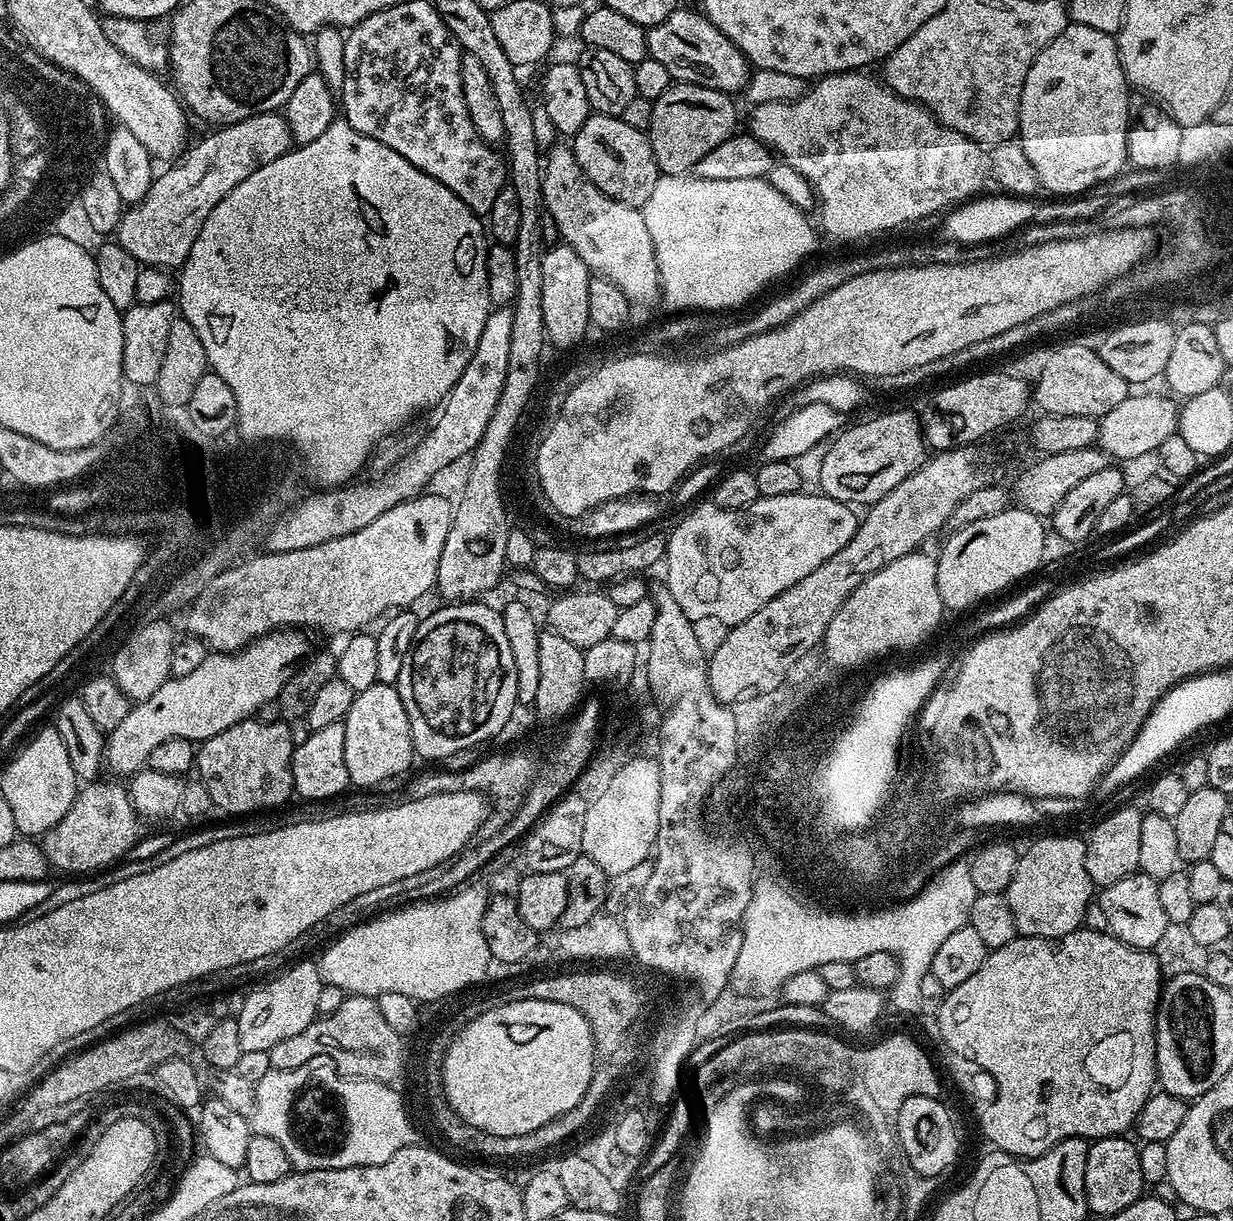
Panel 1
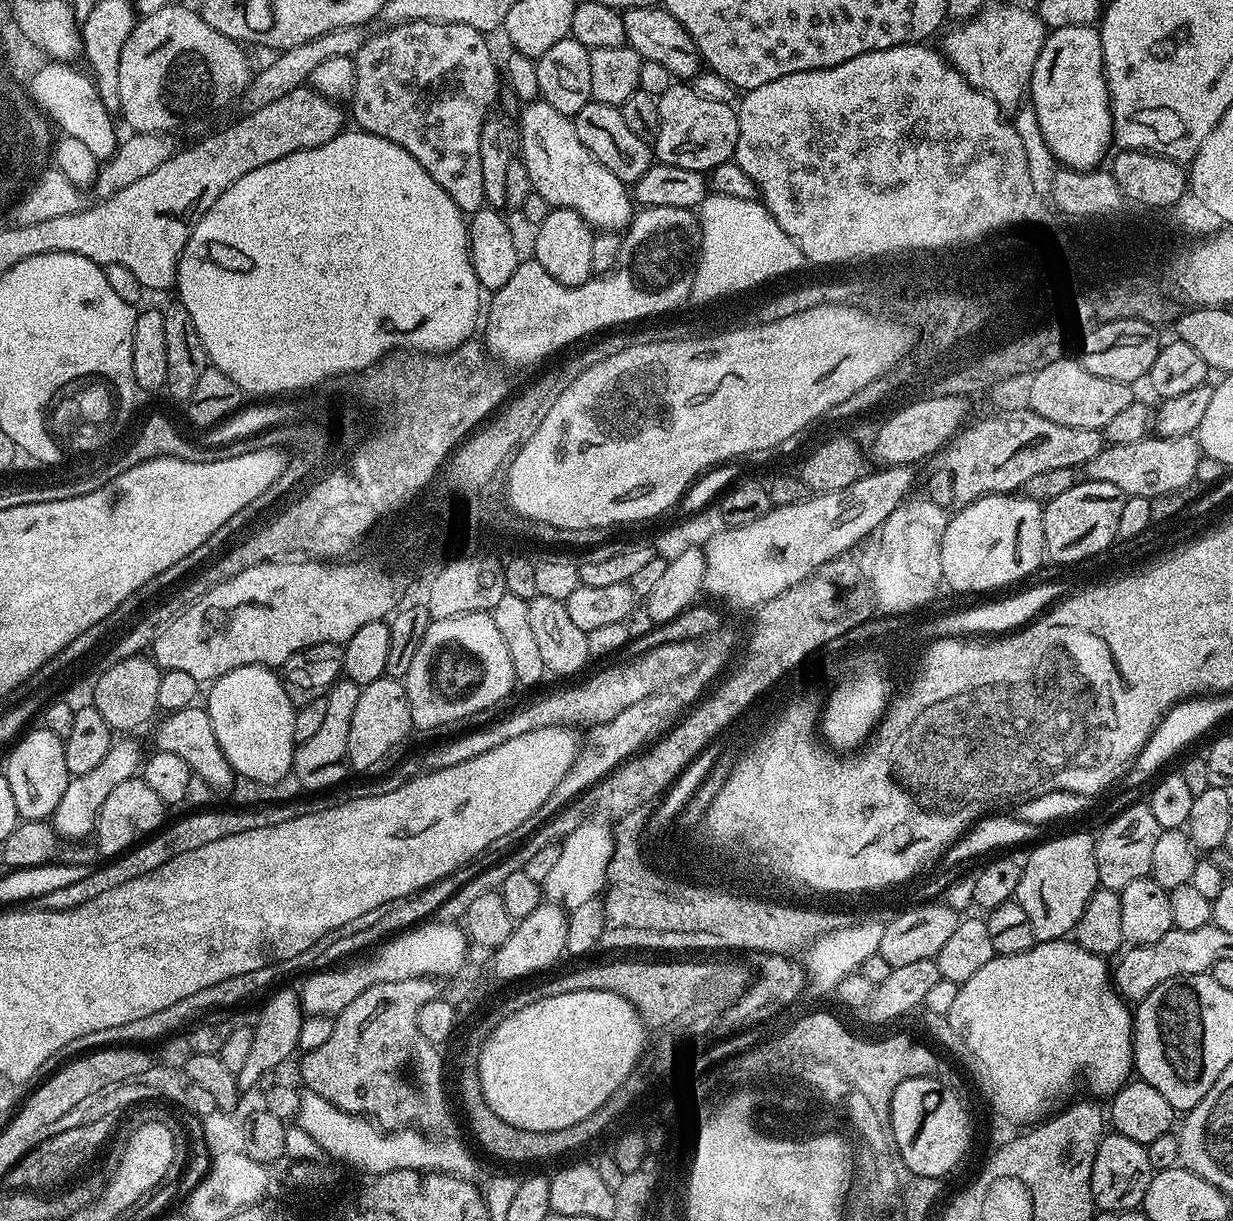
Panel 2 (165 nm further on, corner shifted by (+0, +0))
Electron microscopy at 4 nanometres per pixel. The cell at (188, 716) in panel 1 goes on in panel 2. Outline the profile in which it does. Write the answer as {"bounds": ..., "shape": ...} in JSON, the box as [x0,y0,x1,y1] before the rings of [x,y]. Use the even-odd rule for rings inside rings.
{"bounds":[50,738,141,841],"shape":[[[136,738],[117,739],[106,754],[106,758],[102,758],[102,762],[98,762],[98,766],[94,766],[94,770],[90,770],[90,774],[73,776],[69,779],[66,794],[62,794],[62,802],[58,802],[58,806],[50,817],[50,823],[56,831],[57,837],[67,841],[66,839],[78,840],[82,836],[91,837],[93,835],[98,810],[102,810],[102,802],[106,802],[106,794],[110,794],[110,790],[114,790],[114,786],[133,779],[141,771],[140,744],[132,739]]]}

